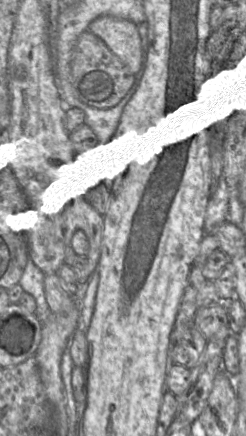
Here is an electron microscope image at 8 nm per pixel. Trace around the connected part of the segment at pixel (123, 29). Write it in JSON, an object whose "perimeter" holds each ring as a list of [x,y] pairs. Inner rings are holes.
{"perimeter":[[[113,16],[96,19],[88,28],[109,51],[121,62],[127,72],[134,78],[137,89],[143,76],[143,48],[138,28],[129,20]]]}

